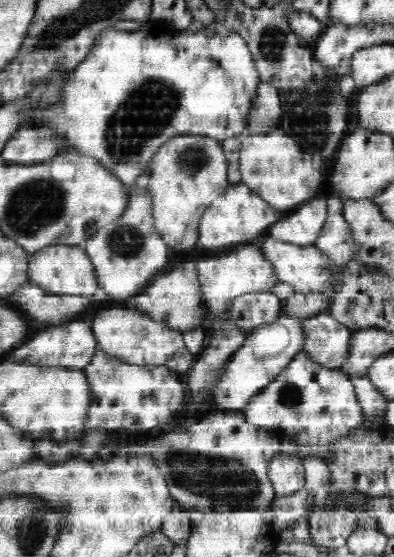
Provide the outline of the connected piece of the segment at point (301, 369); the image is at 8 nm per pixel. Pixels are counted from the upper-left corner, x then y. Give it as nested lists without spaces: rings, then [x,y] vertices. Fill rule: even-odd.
[[[301,351],[292,362],[244,406],[248,424],[279,433],[288,447],[298,444],[328,446],[340,436],[350,434],[360,422],[365,422],[351,379],[340,368],[320,366]]]

